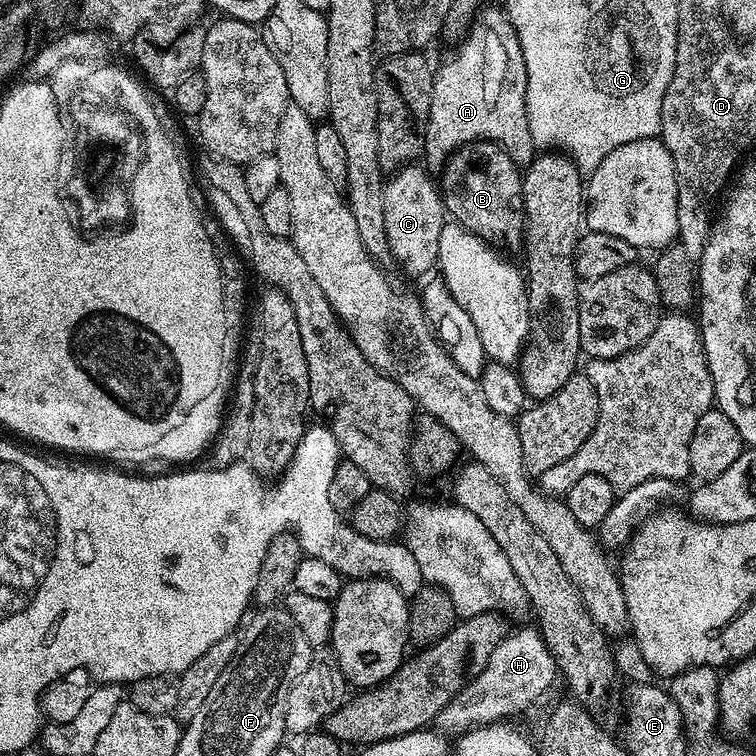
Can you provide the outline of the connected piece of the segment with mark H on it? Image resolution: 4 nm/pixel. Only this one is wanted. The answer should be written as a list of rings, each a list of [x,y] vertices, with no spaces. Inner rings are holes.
[[[535,627],[509,631],[502,643],[490,654],[486,670],[472,677],[468,685],[435,718],[434,724],[441,733],[455,738],[461,732],[495,724],[510,718],[514,712],[528,708],[552,683],[558,680],[556,659]]]

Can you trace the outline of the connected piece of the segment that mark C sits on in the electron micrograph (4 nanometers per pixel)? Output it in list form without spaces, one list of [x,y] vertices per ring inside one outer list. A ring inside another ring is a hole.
[[[413,162],[397,168],[384,181],[384,213],[386,214],[385,234],[388,243],[388,256],[396,259],[412,276],[427,277],[428,271],[438,264],[438,242],[442,238],[442,230],[446,223],[446,211],[441,189],[437,181],[431,180],[429,169]]]

